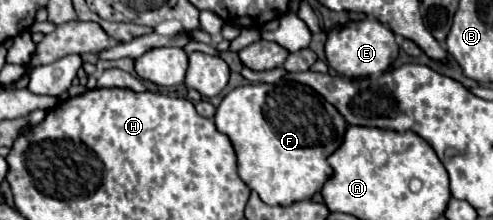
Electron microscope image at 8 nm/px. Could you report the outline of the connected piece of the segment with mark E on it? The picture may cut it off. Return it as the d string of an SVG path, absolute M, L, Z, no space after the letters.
M377 19L351 21L343 27L337 27L327 35L327 43L325 43L325 55L327 55L329 67L353 79L381 75L397 59L397 53L399 53L399 47L395 43L393 31L383 23L379 23Z

